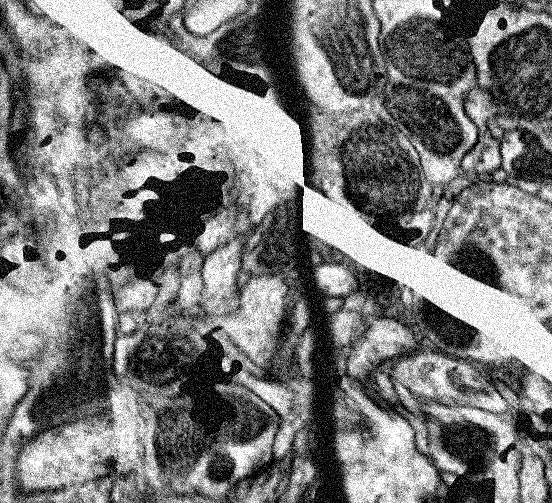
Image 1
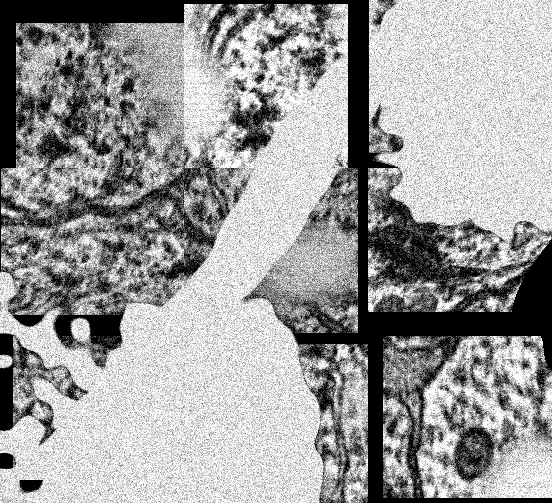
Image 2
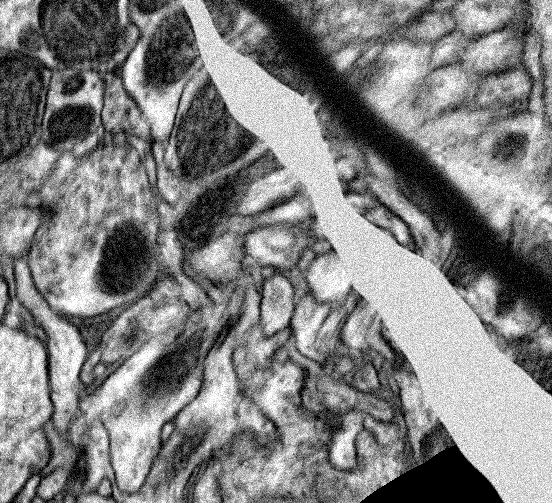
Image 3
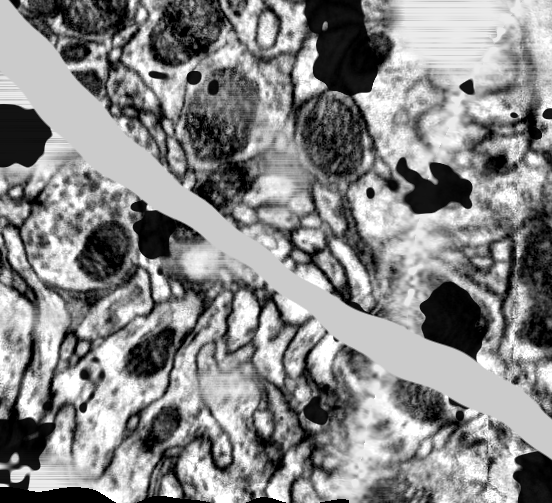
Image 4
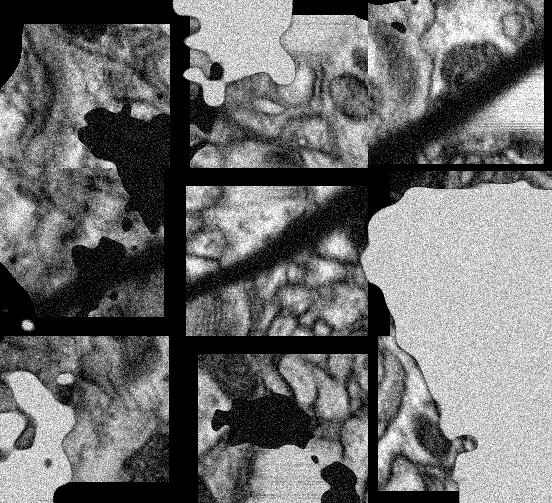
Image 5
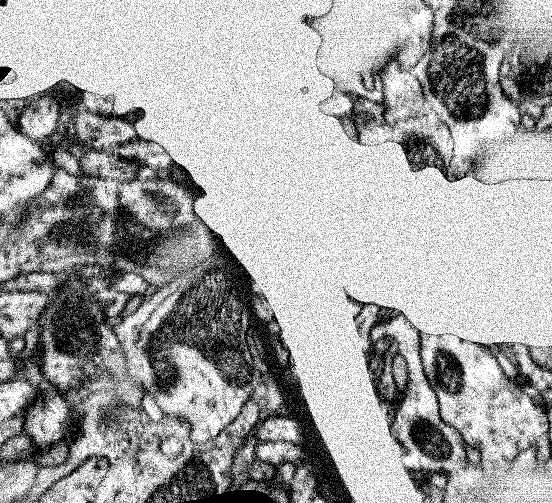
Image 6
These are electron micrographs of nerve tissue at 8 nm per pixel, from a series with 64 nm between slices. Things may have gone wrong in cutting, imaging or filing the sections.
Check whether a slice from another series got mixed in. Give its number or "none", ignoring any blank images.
2

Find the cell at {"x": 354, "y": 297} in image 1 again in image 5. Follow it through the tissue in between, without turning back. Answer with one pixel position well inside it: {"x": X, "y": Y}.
{"x": 357, "y": 274}

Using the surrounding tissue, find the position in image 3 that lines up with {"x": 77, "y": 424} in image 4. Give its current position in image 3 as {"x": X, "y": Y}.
{"x": 114, "y": 437}

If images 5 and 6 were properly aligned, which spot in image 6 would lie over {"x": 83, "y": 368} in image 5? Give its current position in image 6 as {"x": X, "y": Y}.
{"x": 117, "y": 398}

